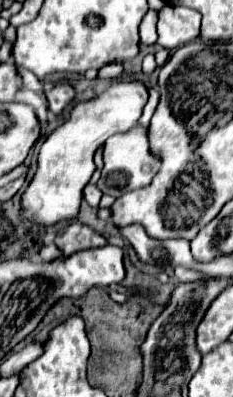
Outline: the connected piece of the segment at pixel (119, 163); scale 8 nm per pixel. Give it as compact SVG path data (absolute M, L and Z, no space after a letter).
M133 127L127 133L117 133L117 135L109 137L109 141L105 141L103 161L105 161L105 165L103 165L101 179L99 179L97 187L105 195L113 195L113 197L121 197L127 191L141 189L145 185L149 185L151 179L153 179L153 175L159 169L157 157L153 157L151 151L149 151L147 129L143 129L143 127Z

